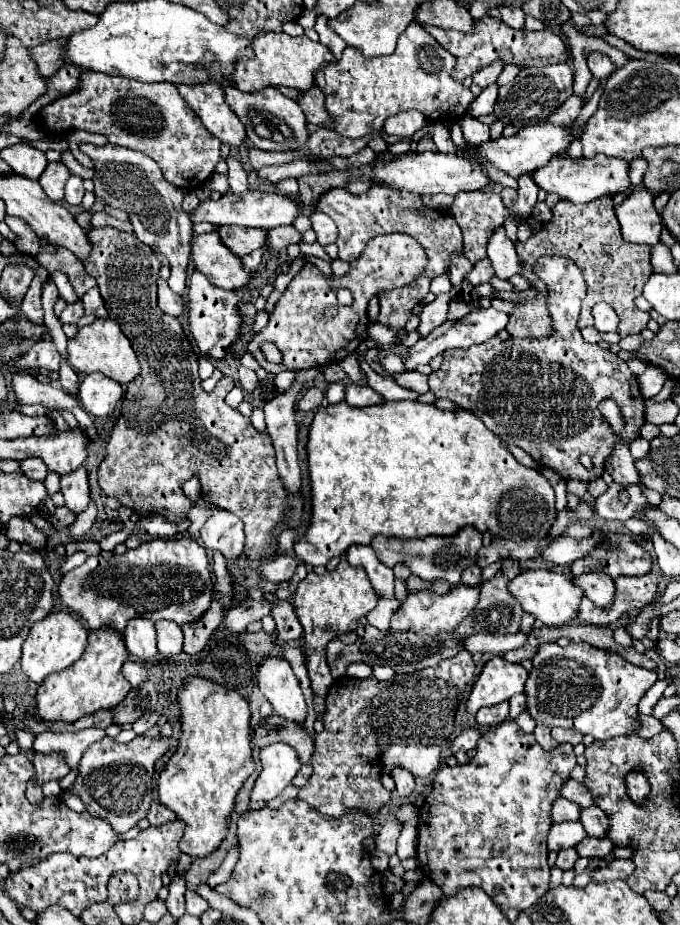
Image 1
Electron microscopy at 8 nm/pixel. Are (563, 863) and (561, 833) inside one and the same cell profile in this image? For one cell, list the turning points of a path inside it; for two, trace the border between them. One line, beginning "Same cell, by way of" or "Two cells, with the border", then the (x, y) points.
Two cells, with the border (558, 852), (561, 849), (568, 849), (571, 847), (575, 848)

